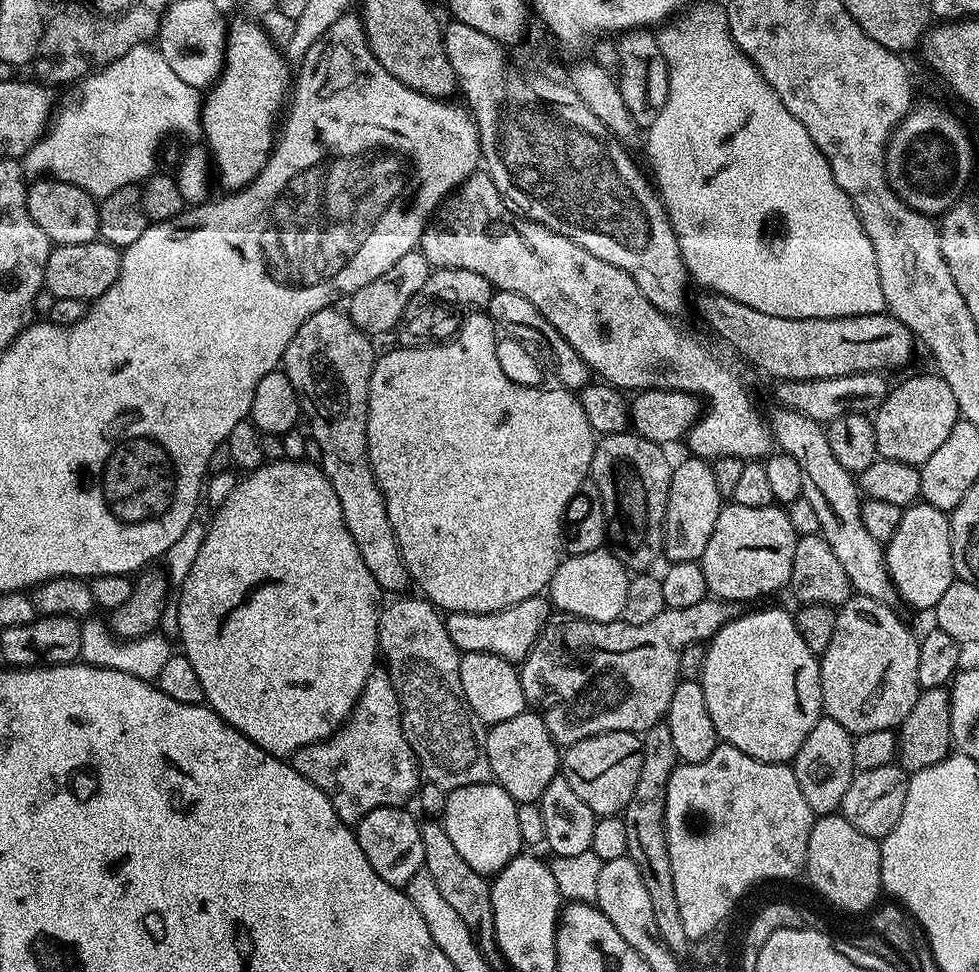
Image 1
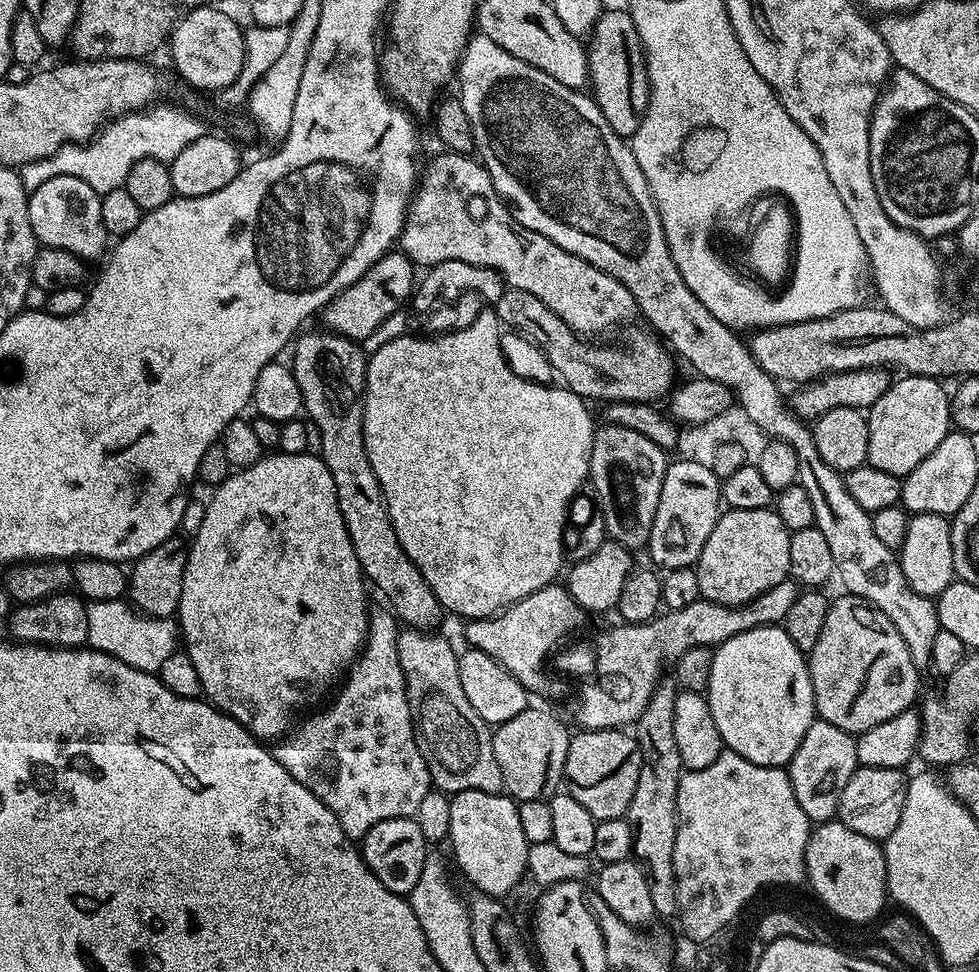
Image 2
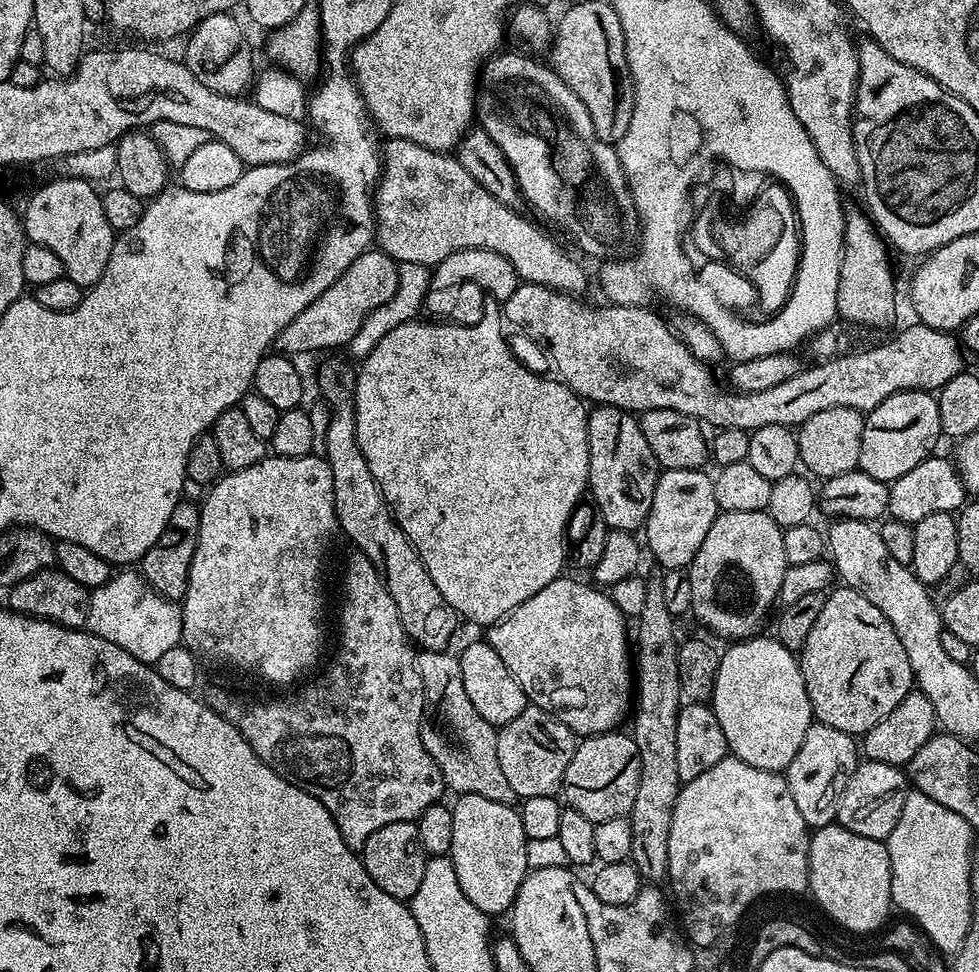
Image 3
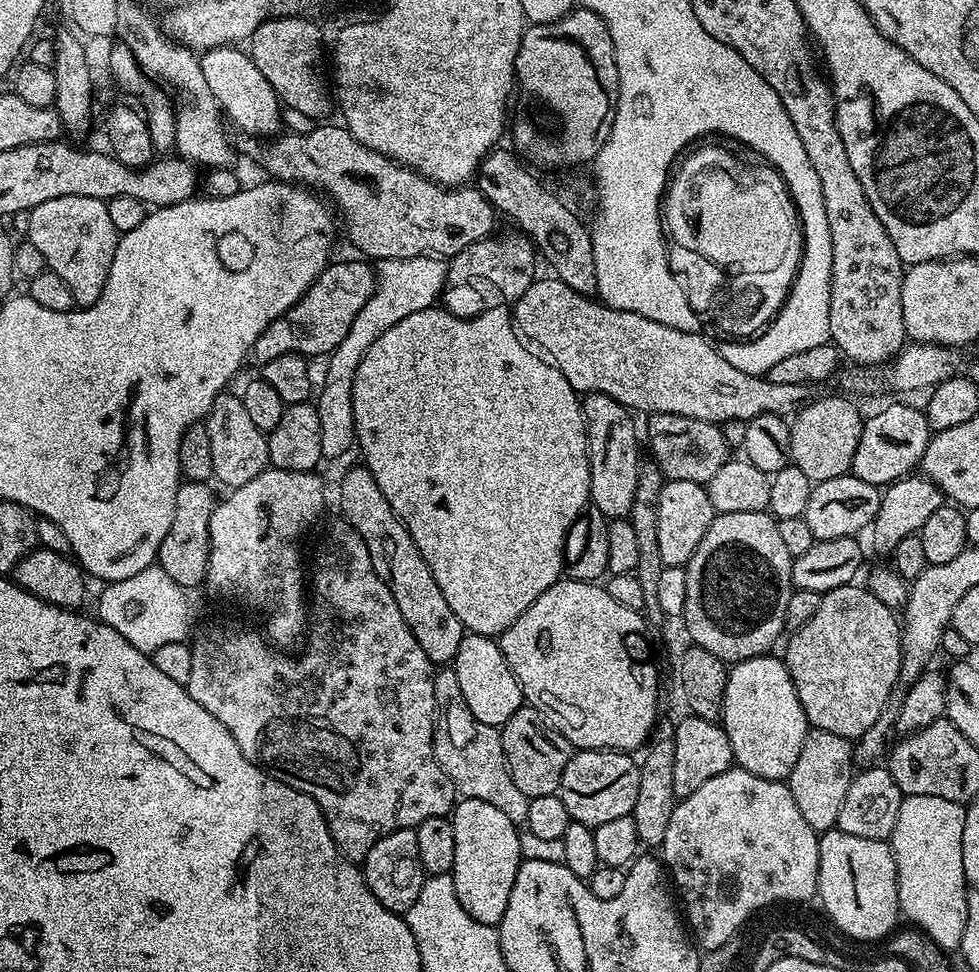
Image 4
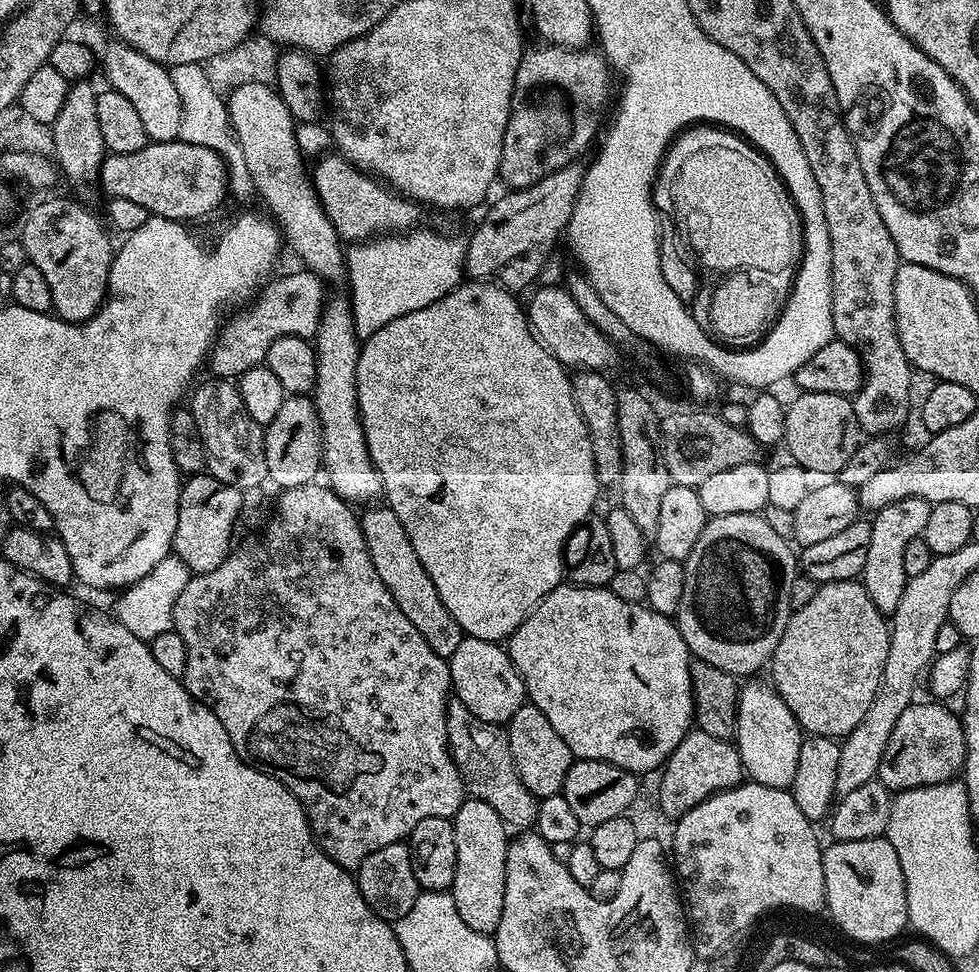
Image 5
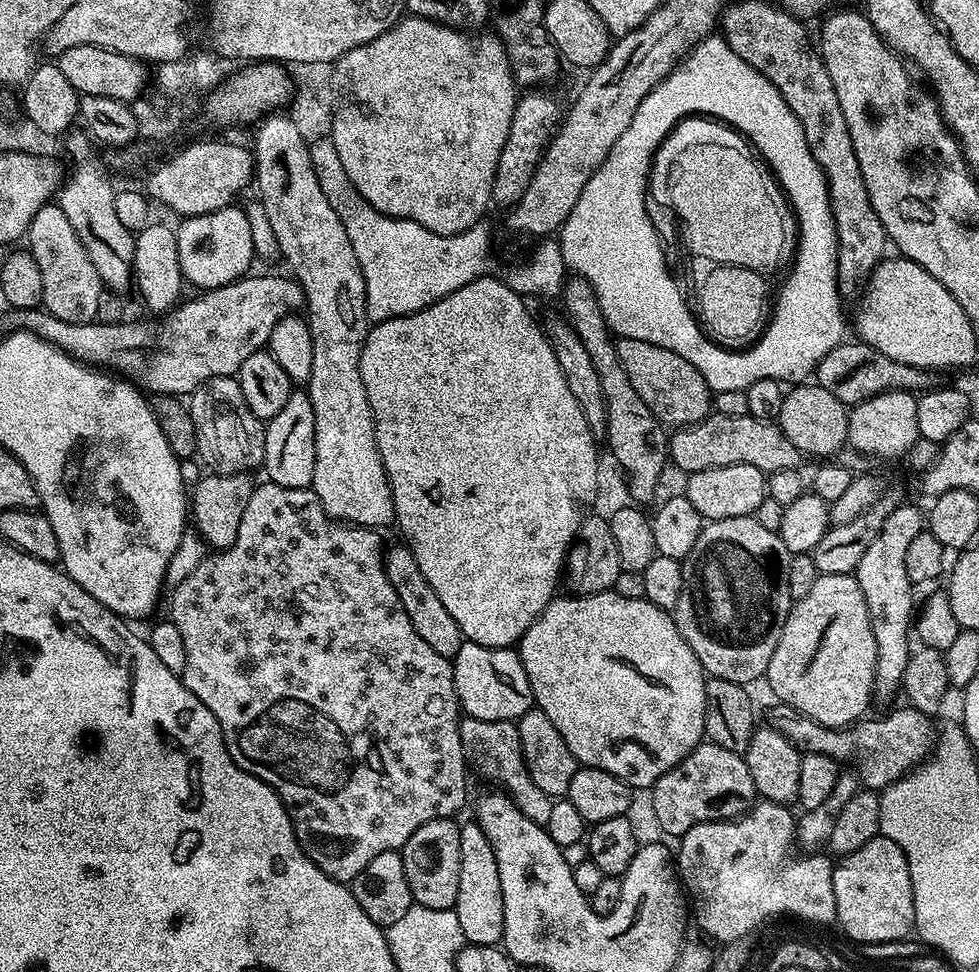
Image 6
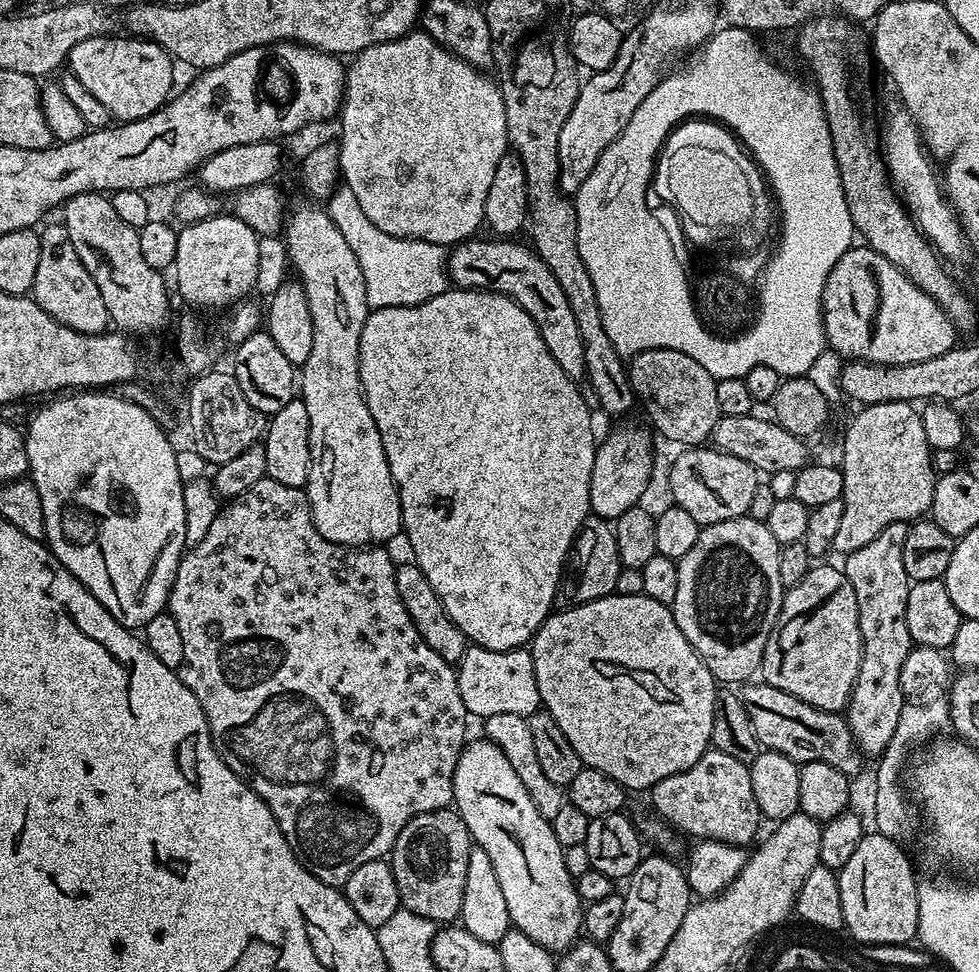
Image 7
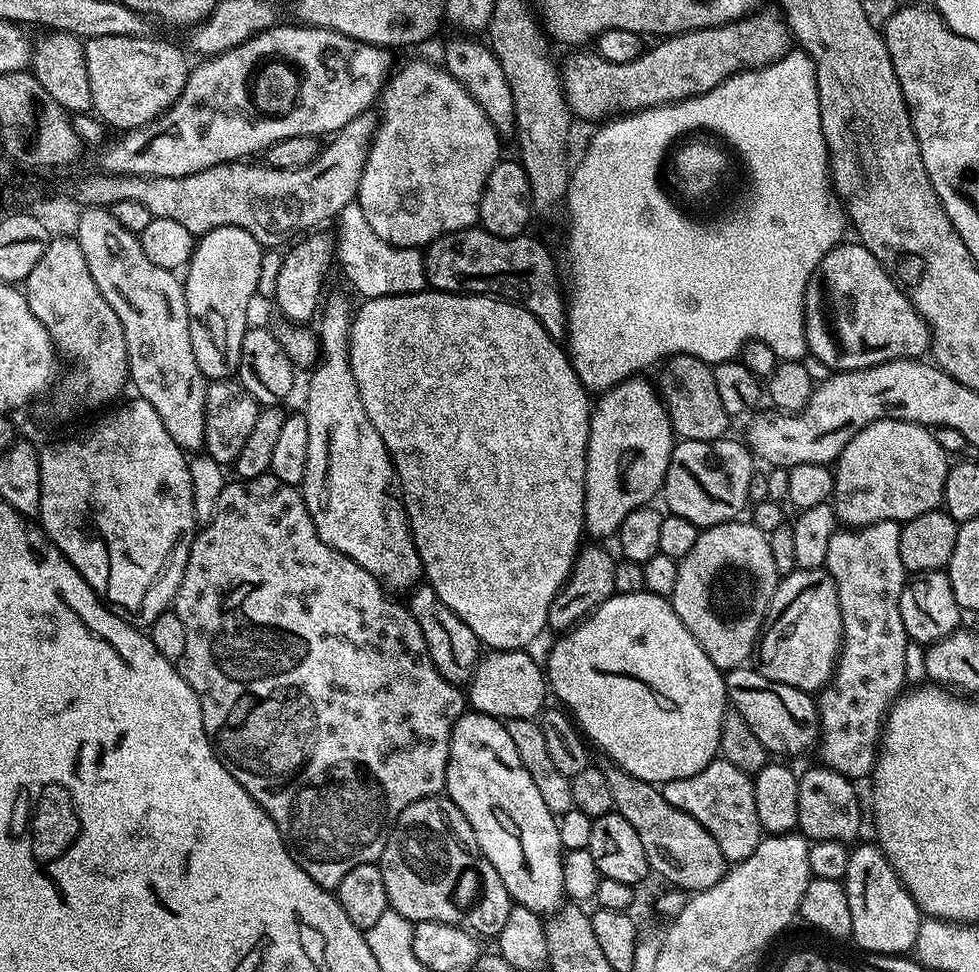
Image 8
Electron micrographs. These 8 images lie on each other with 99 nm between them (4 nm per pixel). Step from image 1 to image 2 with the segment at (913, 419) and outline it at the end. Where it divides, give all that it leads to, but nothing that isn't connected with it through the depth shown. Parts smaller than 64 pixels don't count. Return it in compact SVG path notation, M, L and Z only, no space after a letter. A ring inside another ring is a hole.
M907 374L893 379L887 390L867 409L868 443L867 467L886 470L901 478L909 476L946 438L952 423L952 405L949 393L935 376L910 376Z

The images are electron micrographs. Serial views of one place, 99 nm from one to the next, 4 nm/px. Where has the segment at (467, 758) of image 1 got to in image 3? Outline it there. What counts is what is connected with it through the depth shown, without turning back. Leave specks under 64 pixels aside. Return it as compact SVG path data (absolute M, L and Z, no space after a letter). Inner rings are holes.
M448 650L421 651L416 658L426 705L424 721L420 727L422 742L430 758L434 758L445 785L451 791L453 788L453 793L482 794L482 798L494 798L494 802L515 805L518 797L510 787L510 782L506 782L502 766L498 766L497 729L490 722L486 722L482 714L474 710L470 698L466 698L466 686L462 686L459 659L450 653Z

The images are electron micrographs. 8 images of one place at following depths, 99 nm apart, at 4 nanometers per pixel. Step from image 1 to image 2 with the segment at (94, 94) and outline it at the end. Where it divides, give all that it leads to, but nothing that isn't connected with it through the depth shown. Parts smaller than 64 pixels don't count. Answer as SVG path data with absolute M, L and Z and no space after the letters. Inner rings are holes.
M142 110L117 117L109 121L86 145L64 144L54 155L24 164L18 170L23 188L31 194L44 182L58 176L81 178L91 189L101 194L121 188L136 162L153 159L169 164L186 146L205 135L198 132L196 124L190 124L190 128L188 124L172 126L174 132L152 132L152 120L142 118Z

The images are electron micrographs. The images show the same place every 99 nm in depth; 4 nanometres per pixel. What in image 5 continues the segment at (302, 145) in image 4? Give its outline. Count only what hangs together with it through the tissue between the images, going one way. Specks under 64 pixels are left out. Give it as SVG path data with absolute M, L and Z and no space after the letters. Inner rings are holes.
M324 154L315 161L316 169L311 169L312 187L324 207L324 213L330 218L334 230L341 241L359 242L389 232L412 230L421 223L421 205L400 195L377 177L357 168L339 154Z

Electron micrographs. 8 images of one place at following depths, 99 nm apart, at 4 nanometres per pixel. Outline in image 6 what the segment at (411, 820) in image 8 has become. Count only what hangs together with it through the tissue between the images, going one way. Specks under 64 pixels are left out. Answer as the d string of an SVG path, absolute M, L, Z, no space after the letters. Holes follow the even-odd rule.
M437 818L418 826L414 834L403 846L402 855L406 866L406 882L410 882L410 894L413 901L422 906L430 906L430 910L455 909L458 898L458 866L462 862L462 849L458 847L460 829L457 821L452 818Z

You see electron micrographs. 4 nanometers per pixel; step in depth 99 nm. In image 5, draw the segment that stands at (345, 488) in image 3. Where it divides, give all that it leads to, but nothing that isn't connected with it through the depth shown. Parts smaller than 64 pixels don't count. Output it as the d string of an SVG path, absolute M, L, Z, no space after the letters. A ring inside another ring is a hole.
M376 506L363 509L360 529L370 550L370 562L374 562L374 570L378 570L378 578L382 578L386 590L394 594L394 602L402 606L402 614L406 614L406 618L410 618L410 623L418 629L418 634L426 638L430 650L445 658L452 656L454 650L458 650L458 642L465 638L458 622L454 622L454 614L442 606L442 598L438 598L438 590L434 590L434 582L430 582L426 566L418 562L418 554L414 554L414 546L410 546L410 538L406 538L406 526L398 522L398 514L394 514L394 510L387 506L372 507Z

